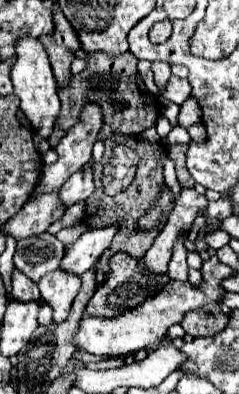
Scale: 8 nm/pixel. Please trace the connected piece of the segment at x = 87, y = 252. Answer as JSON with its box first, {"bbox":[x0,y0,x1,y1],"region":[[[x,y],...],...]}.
{"bbox":[61,227,117,275],"region":[[[105,227],[105,229],[93,229],[83,233],[67,251],[61,261],[61,269],[67,269],[67,273],[81,275],[87,269],[93,269],[101,253],[111,245],[111,239],[117,235],[117,229]]]}

